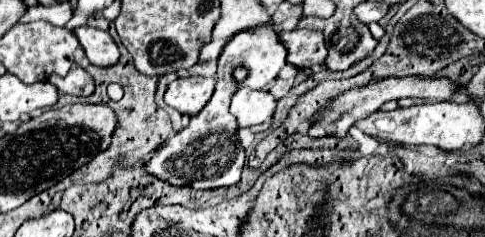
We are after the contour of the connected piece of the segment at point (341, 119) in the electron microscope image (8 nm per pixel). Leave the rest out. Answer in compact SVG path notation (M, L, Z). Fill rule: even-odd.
M385 79L383 83L373 83L371 87L365 89L351 89L343 95L339 95L339 99L333 99L323 111L319 111L321 119L309 129L309 137L319 139L319 137L327 137L327 135L335 135L335 137L347 137L349 129L369 117L371 113L375 113L383 103L391 101L391 99L403 99L403 97L425 97L425 99L433 99L433 101L445 101L449 97L453 97L453 93L457 93L459 89L453 87L451 79Z

